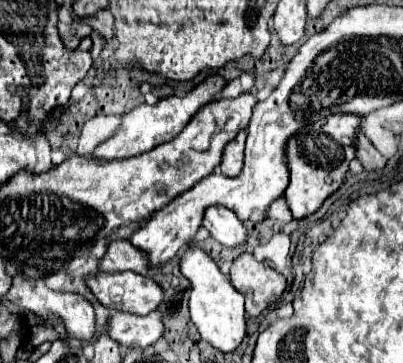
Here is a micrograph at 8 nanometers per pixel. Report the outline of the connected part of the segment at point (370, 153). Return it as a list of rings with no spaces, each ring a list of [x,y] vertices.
[[[363,132],[357,134],[355,150],[357,150],[357,158],[361,160],[365,170],[379,170],[379,168],[383,168],[387,164],[383,154],[369,142],[369,138]]]

